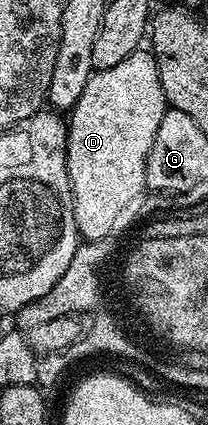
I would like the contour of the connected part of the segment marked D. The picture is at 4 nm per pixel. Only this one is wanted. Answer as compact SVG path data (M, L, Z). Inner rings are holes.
M152 50L132 51L119 61L119 65L111 65L111 69L102 71L94 70L79 101L67 115L67 173L71 177L75 225L82 240L92 241L107 235L120 217L125 203L129 203L133 195L146 190L147 157L166 110L163 85L159 81L159 69Z

